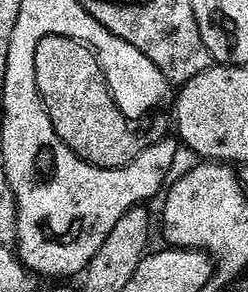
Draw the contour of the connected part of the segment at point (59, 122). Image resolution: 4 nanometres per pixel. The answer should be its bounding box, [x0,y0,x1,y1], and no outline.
[33,34,143,168]

